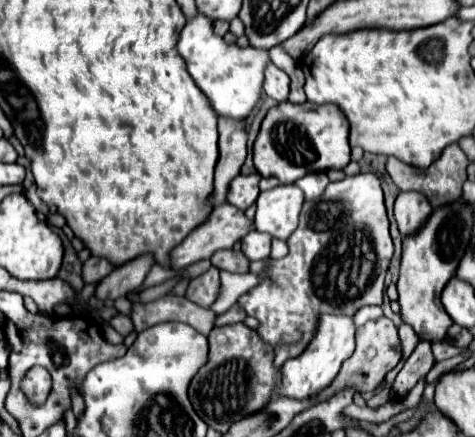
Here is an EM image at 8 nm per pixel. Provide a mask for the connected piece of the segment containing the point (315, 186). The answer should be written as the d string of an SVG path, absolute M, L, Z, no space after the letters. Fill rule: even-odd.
M316 172L316 174L306 174L304 178L296 180L296 186L304 192L306 200L312 200L312 198L318 198L324 192L328 182L330 180L326 178L324 172Z

